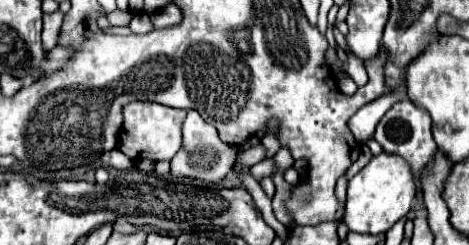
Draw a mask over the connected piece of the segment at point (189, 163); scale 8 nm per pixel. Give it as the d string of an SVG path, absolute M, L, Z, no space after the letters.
M189 111L183 123L183 145L177 151L177 155L171 159L171 175L191 177L203 183L219 183L233 169L235 155L237 155L237 147L223 143L213 125L209 125L197 111Z

